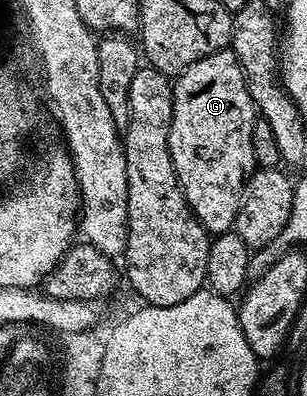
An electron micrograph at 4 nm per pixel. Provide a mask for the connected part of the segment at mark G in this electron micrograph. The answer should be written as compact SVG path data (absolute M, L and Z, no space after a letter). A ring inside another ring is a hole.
M231 49L219 50L217 54L206 56L190 68L186 68L175 79L172 88L172 127L170 128L170 148L176 175L180 177L180 187L188 201L188 207L197 220L204 225L209 235L227 234L236 225L236 214L246 193L246 183L250 177L248 165L253 165L252 129L258 111L248 91L242 68Z

